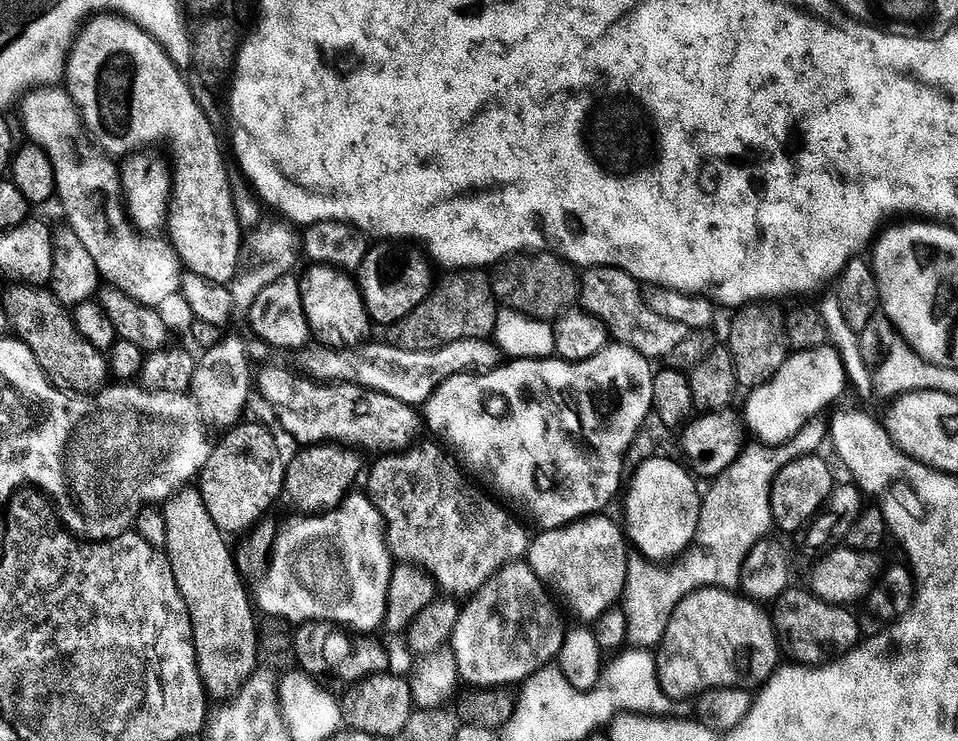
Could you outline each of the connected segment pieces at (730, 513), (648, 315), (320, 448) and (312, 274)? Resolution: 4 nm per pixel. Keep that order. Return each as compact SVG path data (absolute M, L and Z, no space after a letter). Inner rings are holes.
M816 417L787 444L775 447L754 444L754 447L751 445L744 449L722 475L715 477L713 484L716 485L713 486L712 492L716 498L711 497L706 502L710 507L710 548L722 548L722 550L732 548L738 558L740 538L732 538L732 536L750 536L750 544L761 543L766 538L764 536L776 524L772 511L776 477L779 476L785 464L801 460L806 456L817 455L822 450L820 448L824 444L827 445L829 438L827 421ZM720 518L726 518L726 522L716 524L716 520ZM712 534L732 534L732 536L724 538L724 540L730 540L730 542L724 542L726 546L712 546L712 540L714 540Z
M590 268L583 273L588 280L588 288L579 285L578 296L586 306L589 315L598 319L607 326L611 339L617 344L630 346L639 356L649 362L657 362L663 356L672 356L690 336L690 329L682 322L671 321L670 318L656 314L654 310L648 312L650 306L645 301L636 300L631 294L633 277L619 268Z
M327 444L317 445L312 449L306 448L301 452L303 453L298 458L289 461L284 481L284 494L298 508L296 510L304 514L335 508L351 493L353 489L351 487L366 470L366 464L364 468L364 462L360 456L362 454L354 448L334 447Z
M312 266L300 280L302 306L311 335L321 345L333 349L358 348L369 343L374 325L364 305L360 285L351 275L331 266Z

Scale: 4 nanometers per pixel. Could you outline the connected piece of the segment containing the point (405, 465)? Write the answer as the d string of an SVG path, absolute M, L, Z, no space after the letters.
M416 442L403 450L381 455L384 457L373 468L371 465L367 473L366 492L372 504L380 511L380 517L384 519L388 548L392 551L393 561L410 564L427 574L432 584L439 591L441 588L445 592L445 597L469 598L507 564L525 559L525 553L530 547L530 536L524 533L523 526L506 509L499 508L492 500L487 500L475 488L476 484L465 475L461 465L455 459L452 461L439 448L439 443L420 443Z

